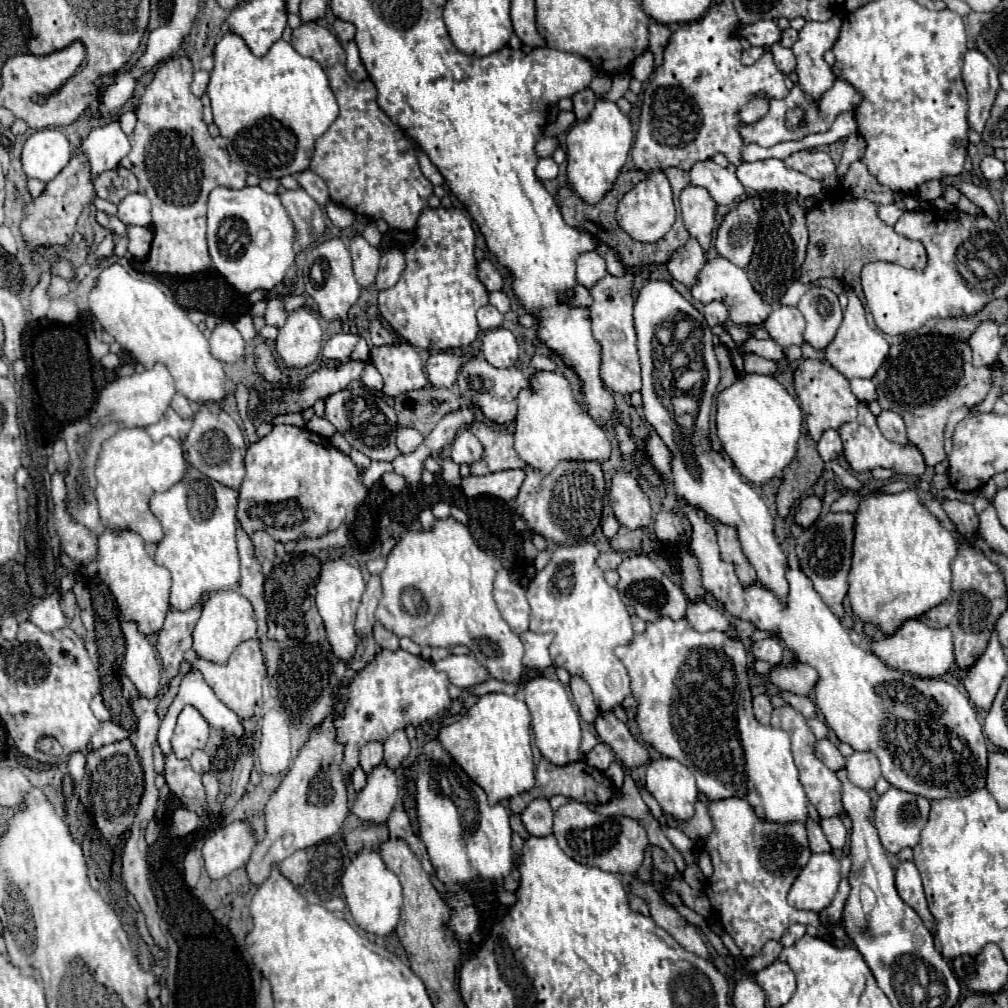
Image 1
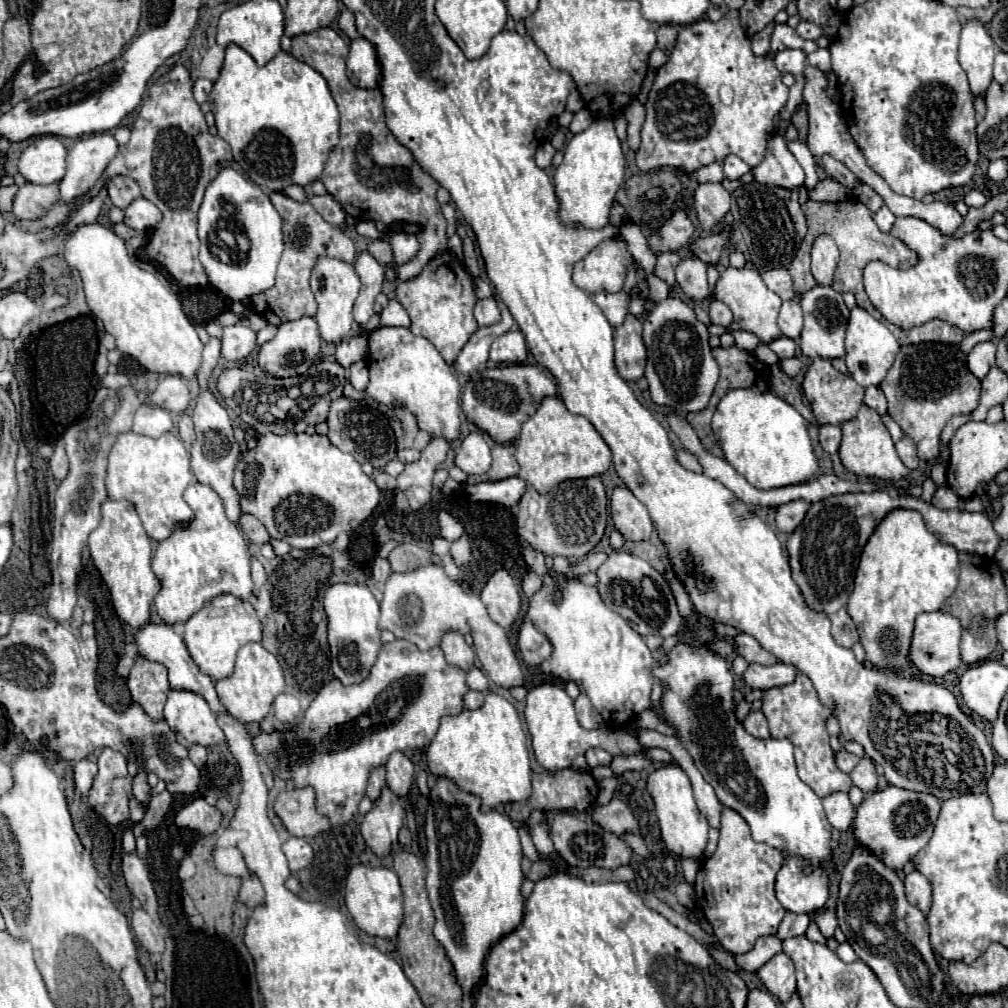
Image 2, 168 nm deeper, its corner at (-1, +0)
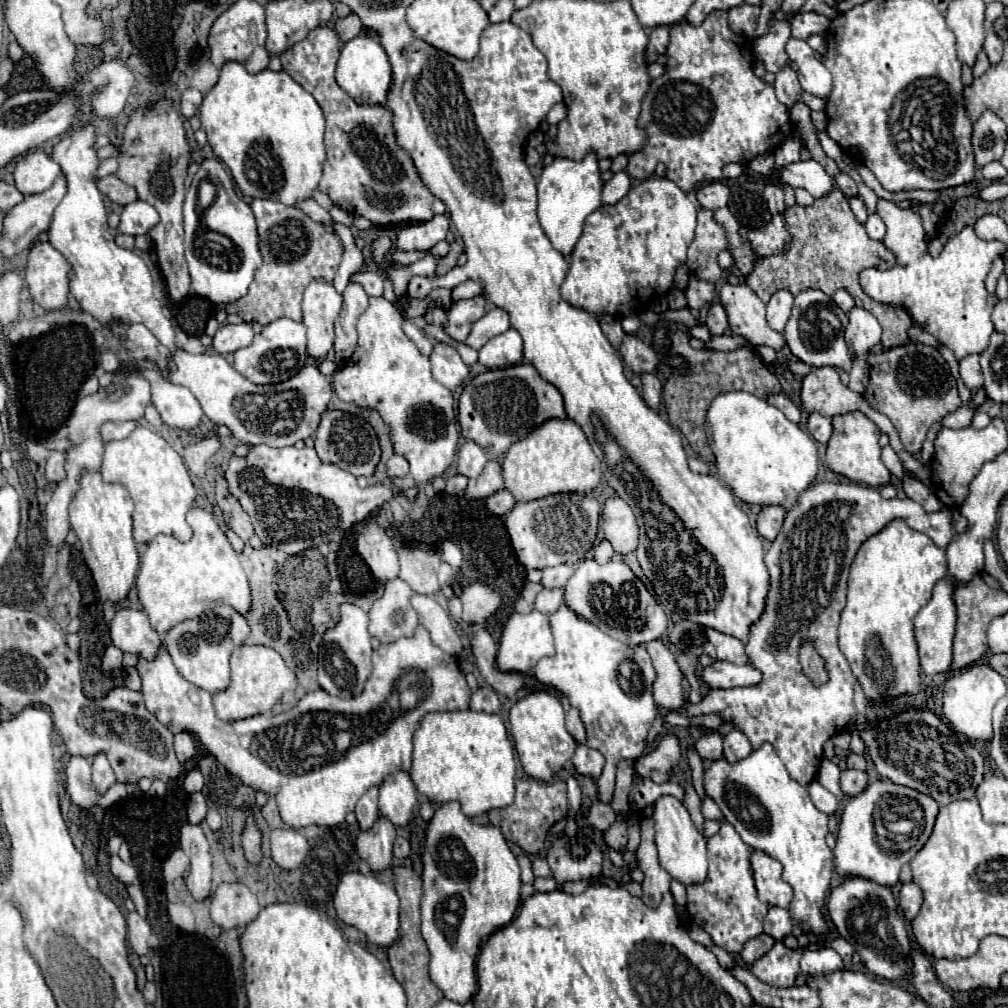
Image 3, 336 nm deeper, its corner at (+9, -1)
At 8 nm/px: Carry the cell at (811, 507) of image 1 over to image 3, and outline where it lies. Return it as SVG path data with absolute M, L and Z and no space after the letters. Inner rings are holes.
M768 505L768 507L762 507L762 511L758 513L756 517L756 529L758 529L758 535L762 539L768 539L768 541L774 541L774 537L778 535L782 523L784 523L784 509L778 507L778 505Z

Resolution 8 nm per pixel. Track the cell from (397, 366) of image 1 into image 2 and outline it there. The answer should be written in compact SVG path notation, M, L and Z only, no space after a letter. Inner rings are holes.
M378 328L368 336L370 342L370 384L366 394L386 406L400 406L416 414L420 430L432 436L444 436L454 442L460 436L460 382L454 370L444 362L444 358L434 350L434 346L424 338L412 334L408 328Z

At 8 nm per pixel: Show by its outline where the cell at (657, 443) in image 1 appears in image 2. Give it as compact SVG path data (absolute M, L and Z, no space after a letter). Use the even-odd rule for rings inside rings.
M676 450L676 456L678 456L678 462L680 462L686 470L690 470L690 472L702 472L698 460L696 460L690 452L686 452L686 450Z

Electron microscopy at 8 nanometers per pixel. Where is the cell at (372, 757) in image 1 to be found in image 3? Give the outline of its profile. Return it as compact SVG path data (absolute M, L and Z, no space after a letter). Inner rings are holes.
M370 787L356 805L356 819L360 829L370 829L378 819L378 787Z

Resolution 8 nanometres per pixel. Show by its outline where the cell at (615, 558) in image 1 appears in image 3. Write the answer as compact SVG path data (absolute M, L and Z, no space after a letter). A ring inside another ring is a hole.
M556 565L556 567L548 567L542 573L542 585L546 589L558 589L564 587L566 581L572 577L572 573L576 571L574 565Z

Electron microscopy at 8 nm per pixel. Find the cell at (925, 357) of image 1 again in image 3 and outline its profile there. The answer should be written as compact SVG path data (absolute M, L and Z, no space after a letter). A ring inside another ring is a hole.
M910 343L892 347L880 355L870 355L868 365L870 381L864 393L866 401L872 409L884 413L892 421L904 449L910 455L918 455L930 425L942 421L948 413L956 411L962 405L956 389L956 379L952 377L948 363L940 357L936 347Z

